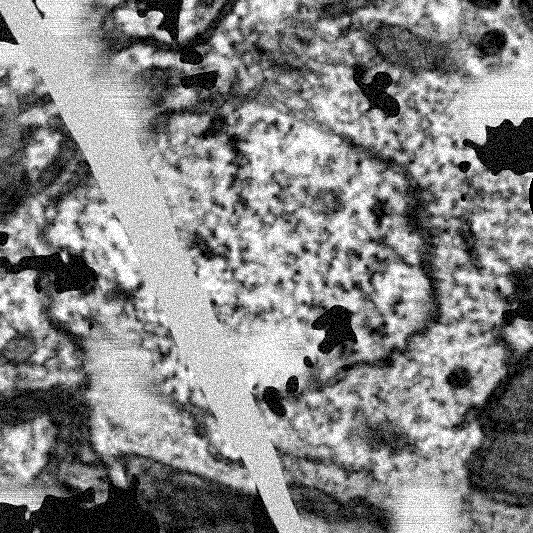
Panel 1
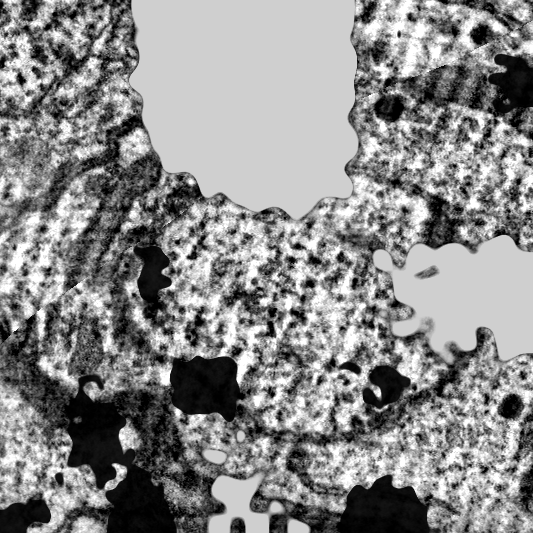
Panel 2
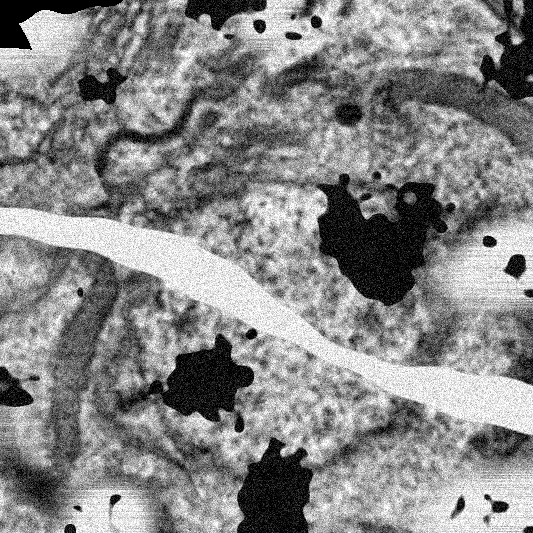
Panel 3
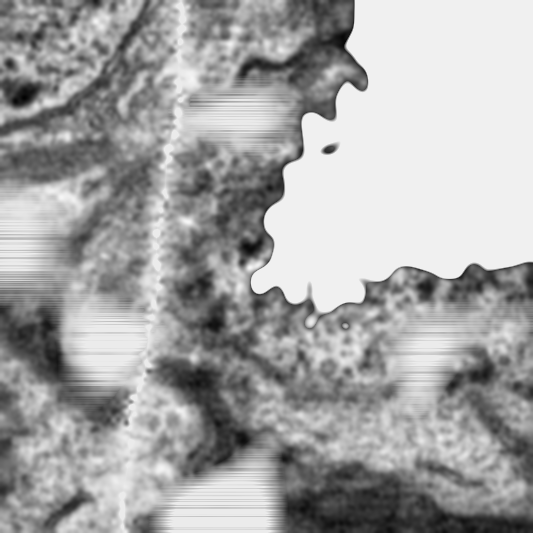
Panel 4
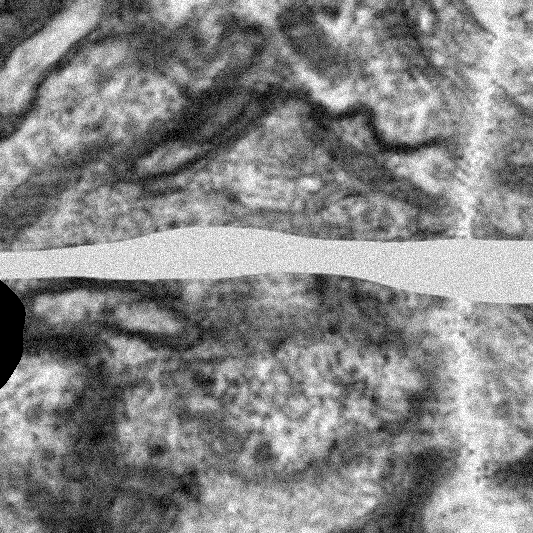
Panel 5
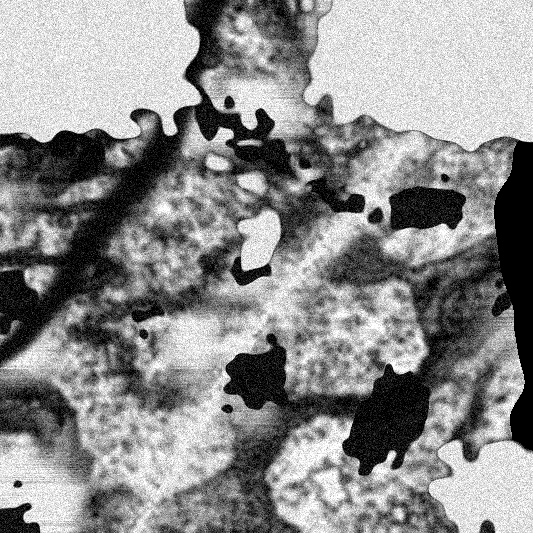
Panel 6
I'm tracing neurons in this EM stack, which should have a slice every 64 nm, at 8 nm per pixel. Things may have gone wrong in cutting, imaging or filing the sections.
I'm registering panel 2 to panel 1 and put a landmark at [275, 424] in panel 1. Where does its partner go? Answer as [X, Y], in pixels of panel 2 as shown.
[341, 466]

